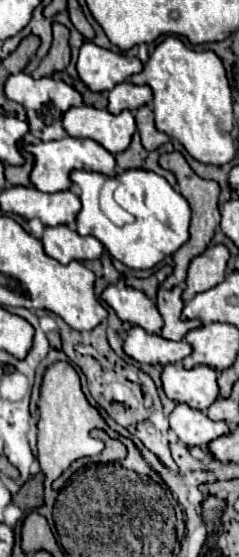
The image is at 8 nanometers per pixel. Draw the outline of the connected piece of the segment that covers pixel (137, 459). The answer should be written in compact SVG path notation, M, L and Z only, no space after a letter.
M126 439L124 441L124 445L128 447L128 457L126 459L122 459L120 463L122 465L126 465L126 469L134 469L136 473L144 473L144 475L150 475L150 477L154 477L156 475L156 471L144 461L144 457L140 455L140 451L138 451L138 447L132 443L132 439Z

